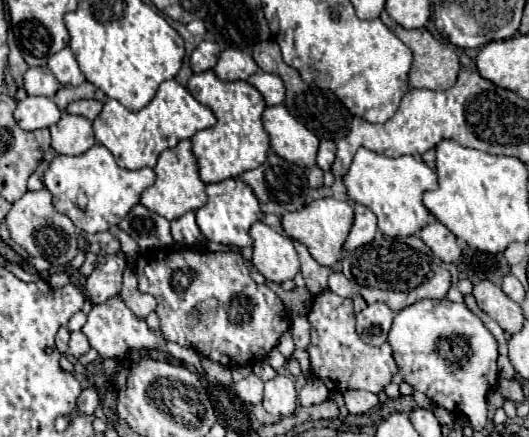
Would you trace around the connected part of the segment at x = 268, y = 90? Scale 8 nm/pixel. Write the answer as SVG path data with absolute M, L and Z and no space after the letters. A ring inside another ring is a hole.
M256 72L252 78L248 78L248 82L256 90L260 90L260 94L264 96L268 106L276 106L276 104L284 102L286 88L284 88L284 82L278 76L268 74L268 72Z

